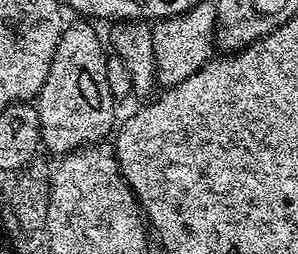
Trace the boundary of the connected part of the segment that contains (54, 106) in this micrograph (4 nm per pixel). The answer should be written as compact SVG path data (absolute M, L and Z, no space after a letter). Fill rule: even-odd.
M77 19L77 22L66 24L61 30L59 47L55 47L55 59L49 64L49 74L43 87L37 92L35 104L39 111L41 124L41 144L47 150L64 156L84 145L98 144L114 130L116 102L107 83L107 49L101 46L101 37L92 29L90 22Z

